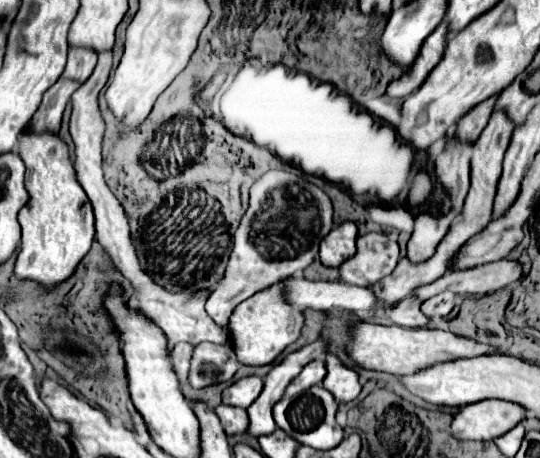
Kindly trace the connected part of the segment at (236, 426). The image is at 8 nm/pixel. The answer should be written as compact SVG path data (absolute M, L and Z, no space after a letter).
M218 406L214 408L220 422L222 422L222 428L228 436L232 434L244 434L246 432L246 426L248 426L248 414L246 410L242 408L236 408L236 406Z

